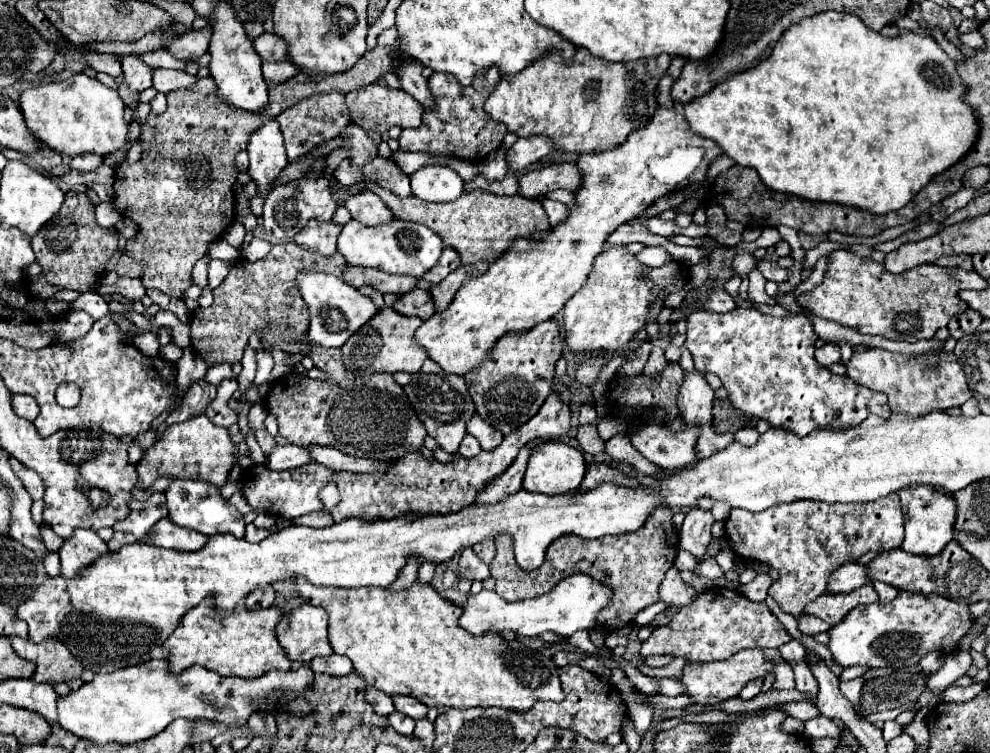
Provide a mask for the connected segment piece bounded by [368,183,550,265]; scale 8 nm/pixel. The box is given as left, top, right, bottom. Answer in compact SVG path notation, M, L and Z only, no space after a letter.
M368 183L368 189L382 197L382 201L386 203L388 209L392 209L396 219L422 223L430 227L434 233L438 233L444 245L458 251L460 261L464 265L472 265L476 261L494 263L512 247L512 243L518 237L536 239L540 233L550 231L550 223L542 205L536 199L526 199L520 195L500 197L500 195L490 195L484 191L470 191L470 193L466 191L462 193L462 197L458 197L452 203L424 203L416 199L414 195L400 199L388 189L382 189L372 183Z

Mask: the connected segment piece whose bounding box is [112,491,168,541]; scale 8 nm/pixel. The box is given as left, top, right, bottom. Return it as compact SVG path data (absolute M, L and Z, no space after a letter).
M164 491L154 493L146 501L130 501L128 509L130 509L130 515L124 521L118 521L112 529L132 533L132 535L136 535L138 541L146 541L152 533L152 525L156 521L168 517Z

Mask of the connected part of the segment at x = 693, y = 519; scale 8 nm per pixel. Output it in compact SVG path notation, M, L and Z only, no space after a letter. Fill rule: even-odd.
M700 507L690 509L686 513L682 531L680 531L680 547L686 549L690 555L696 557L696 561L702 561L706 555L708 543L712 539L710 527L714 523L714 517L710 511L704 511Z

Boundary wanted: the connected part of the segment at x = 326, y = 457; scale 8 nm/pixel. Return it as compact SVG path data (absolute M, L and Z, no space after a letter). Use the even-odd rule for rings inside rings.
M308 445L308 451L312 451L312 461L322 463L334 471L346 469L346 471L354 471L354 473L362 473L362 471L372 471L372 469L386 469L390 465L390 461L372 461L372 459L356 459L350 457L338 449L332 447L320 447L320 445Z

